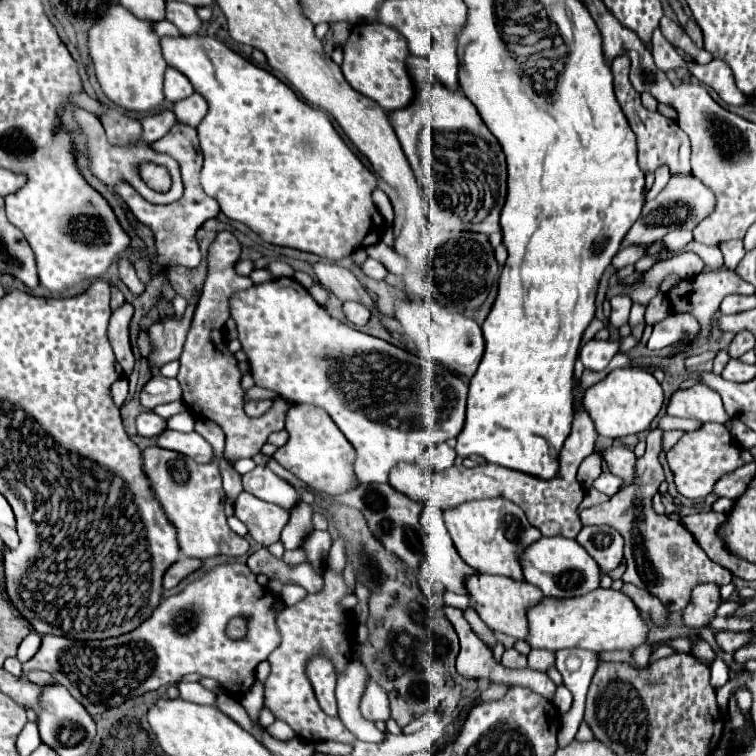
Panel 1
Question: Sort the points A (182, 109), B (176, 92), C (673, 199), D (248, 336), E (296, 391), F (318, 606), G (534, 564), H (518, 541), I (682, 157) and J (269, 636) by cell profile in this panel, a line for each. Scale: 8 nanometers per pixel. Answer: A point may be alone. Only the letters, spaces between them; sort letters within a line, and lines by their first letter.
A
B
C
D E
F
G
H
I
J

